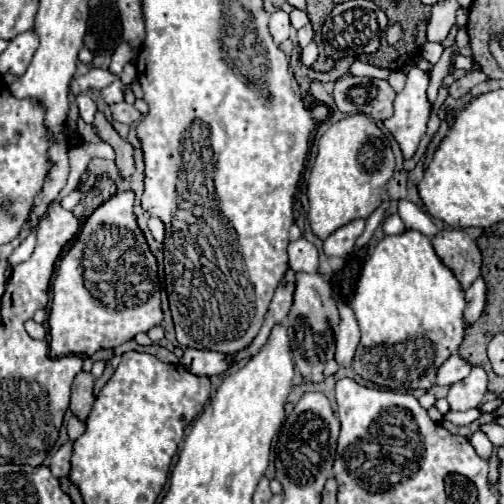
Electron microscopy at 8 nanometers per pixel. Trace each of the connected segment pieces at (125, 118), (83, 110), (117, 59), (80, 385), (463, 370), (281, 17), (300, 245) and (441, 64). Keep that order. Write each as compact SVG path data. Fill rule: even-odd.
M127 102L111 104L111 112L113 112L113 118L119 120L119 122L123 122L123 124L135 124L135 122L139 122L143 118L141 112L135 106L127 104Z
M79 94L79 96L77 96L77 106L79 106L81 118L91 124L91 122L93 122L93 116L95 116L95 112L97 112L95 102L93 102L87 94Z
M121 42L121 44L117 46L117 50L113 52L113 62L111 62L109 70L111 70L113 74L119 74L119 72L123 70L123 66L135 56L133 52L135 52L135 46L133 46L133 44L129 44L129 42Z
M79 372L71 386L71 412L85 420L93 406L93 374L91 372Z
M455 354L455 356L451 356L451 358L439 368L435 384L439 384L439 386L451 386L451 384L455 384L455 382L467 378L469 372L471 372L471 368L473 368L473 366L471 366L465 358L461 358L459 354Z
M277 10L271 14L271 20L269 20L269 32L275 40L275 44L281 44L289 38L289 32L291 32L291 24L289 24L289 16L283 12L283 10Z
M301 236L295 242L289 242L287 246L289 252L289 268L295 272L317 272L319 260L317 260L317 248Z
M457 44L447 46L447 48L443 50L441 60L439 60L439 62L433 66L433 70L431 70L431 80L429 80L429 88L427 88L427 98L429 98L429 104L431 104L431 106L433 106L435 98L437 98L439 86L441 86L443 80L447 78L447 72L449 72L449 60L451 60L451 56L455 54L455 50L457 50Z

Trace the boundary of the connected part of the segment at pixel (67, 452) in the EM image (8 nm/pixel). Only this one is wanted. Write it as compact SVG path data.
M71 442L63 444L63 446L55 452L55 456L51 458L49 468L51 468L53 476L57 476L57 478L67 476L67 472L69 472L69 456L71 456Z

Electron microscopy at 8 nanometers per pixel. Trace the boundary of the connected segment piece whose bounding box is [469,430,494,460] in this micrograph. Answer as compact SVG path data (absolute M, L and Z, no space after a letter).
M477 430L473 436L469 438L469 442L473 444L473 448L475 448L475 452L481 456L481 458L485 458L485 460L489 460L489 456L492 455L494 450L493 444L490 442L486 434L483 434L481 430Z

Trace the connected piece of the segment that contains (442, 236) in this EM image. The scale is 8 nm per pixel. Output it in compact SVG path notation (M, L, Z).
M439 230L433 238L433 248L441 262L449 266L461 286L467 290L481 274L481 252L465 230Z

